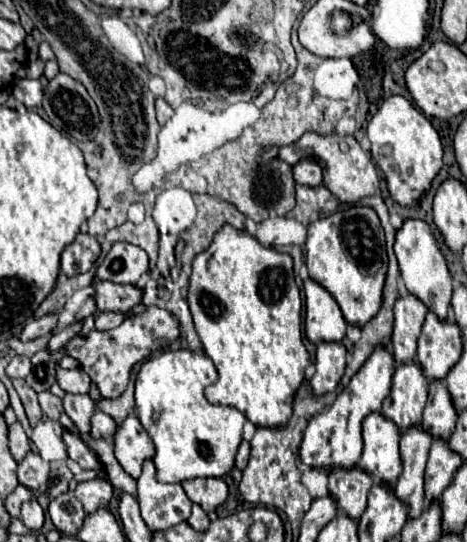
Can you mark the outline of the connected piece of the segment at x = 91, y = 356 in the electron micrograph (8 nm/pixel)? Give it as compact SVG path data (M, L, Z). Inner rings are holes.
M149 306L145 312L127 318L121 326L111 328L107 332L91 330L87 336L81 336L81 334L73 336L65 344L63 352L73 356L75 360L79 360L81 368L91 376L91 382L97 384L103 398L115 400L125 392L133 366L137 362L145 360L147 356L151 356L151 352L171 346L179 338L179 334L181 334L179 322L173 318L173 314L169 314L167 310L161 310L157 306ZM105 334L109 340L105 340Z

